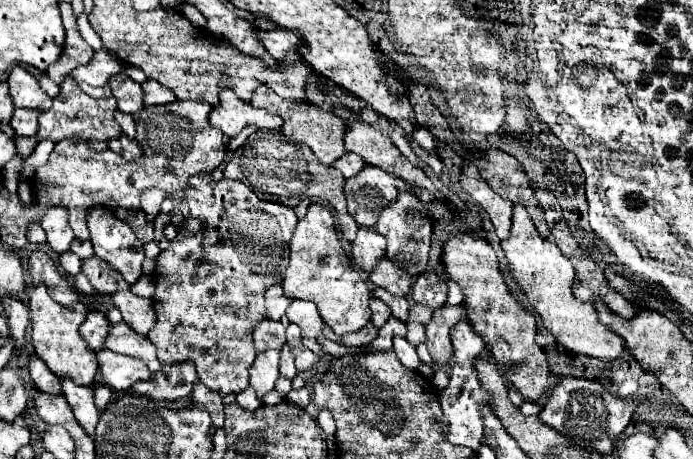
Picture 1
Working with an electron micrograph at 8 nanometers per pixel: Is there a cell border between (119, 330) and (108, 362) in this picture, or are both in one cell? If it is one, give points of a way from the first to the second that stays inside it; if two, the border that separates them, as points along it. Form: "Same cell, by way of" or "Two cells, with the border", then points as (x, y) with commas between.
Two cells, with the border (105, 347), (117, 354), (124, 354), (125, 356), (142, 360), (152, 373)

